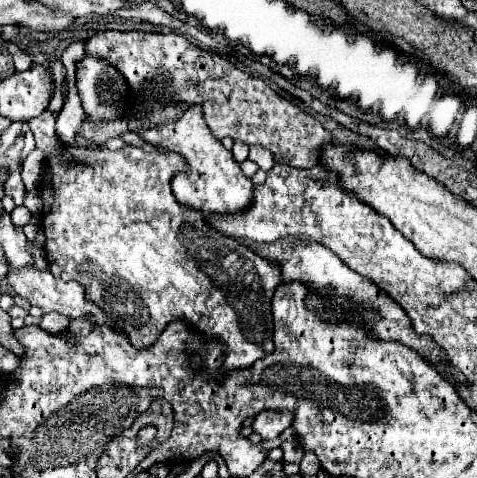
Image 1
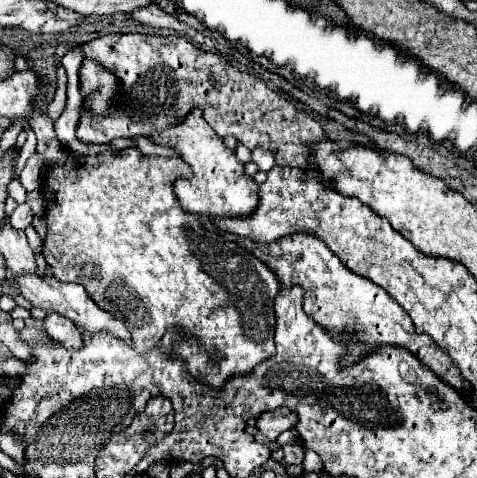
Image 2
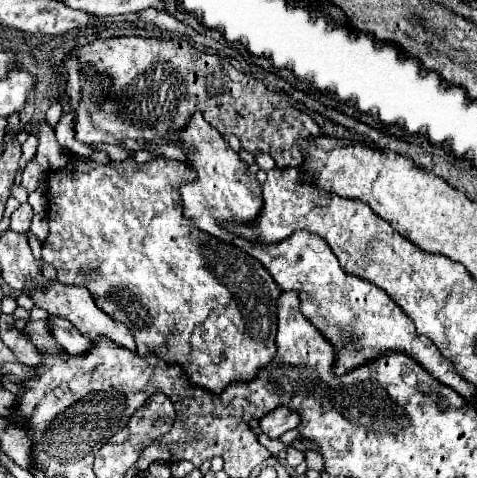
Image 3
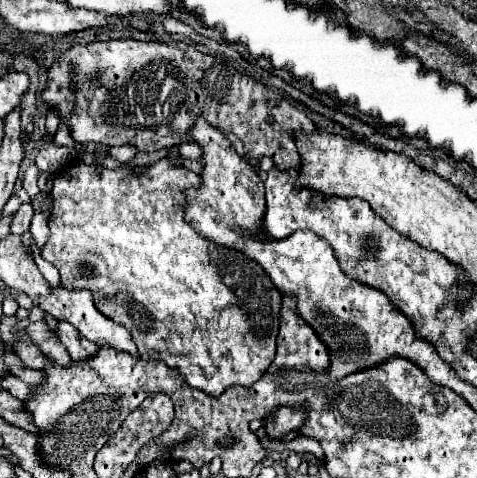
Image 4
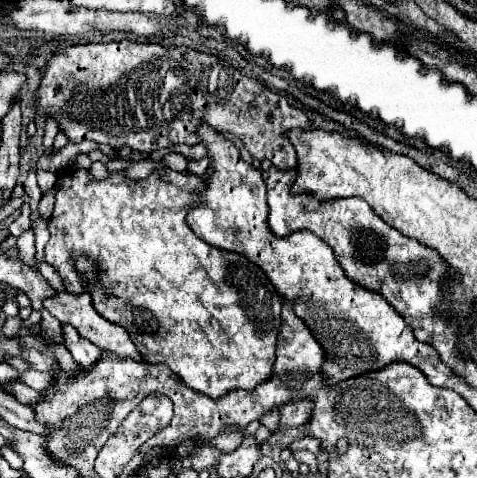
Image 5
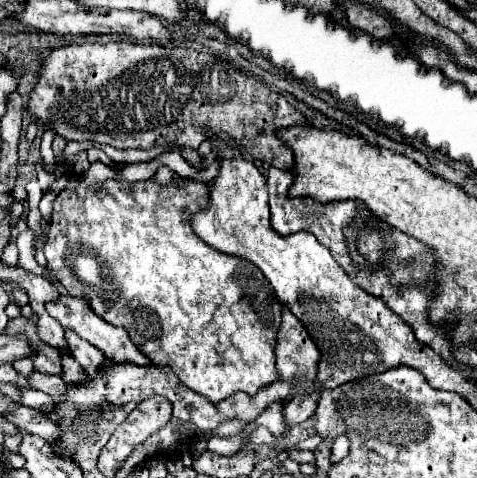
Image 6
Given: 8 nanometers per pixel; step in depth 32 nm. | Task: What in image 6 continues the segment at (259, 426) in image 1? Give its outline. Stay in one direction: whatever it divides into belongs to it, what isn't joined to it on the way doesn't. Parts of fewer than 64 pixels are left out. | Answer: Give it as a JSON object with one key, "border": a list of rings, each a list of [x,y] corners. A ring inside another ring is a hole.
{"border":[[[306,394],[306,396],[296,396],[284,406],[284,422],[288,426],[296,426],[300,422],[306,422],[314,410],[316,410],[318,394]]]}

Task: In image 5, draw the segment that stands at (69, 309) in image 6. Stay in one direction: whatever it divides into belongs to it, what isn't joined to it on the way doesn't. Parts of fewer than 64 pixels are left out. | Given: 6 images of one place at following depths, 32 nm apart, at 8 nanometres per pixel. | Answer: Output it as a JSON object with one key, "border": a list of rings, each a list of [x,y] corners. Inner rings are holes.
{"border":[[[64,290],[64,292],[56,292],[54,296],[44,298],[44,308],[46,308],[54,318],[58,318],[62,324],[72,324],[82,338],[90,340],[90,342],[96,344],[100,350],[110,350],[110,352],[114,352],[114,354],[118,354],[118,356],[132,356],[134,360],[142,360],[142,356],[136,352],[136,346],[134,346],[132,340],[130,340],[130,334],[128,334],[122,326],[112,324],[112,322],[108,322],[106,318],[102,318],[102,316],[94,310],[94,306],[92,306],[92,296],[90,296],[88,292],[82,292],[82,294],[72,294],[72,292],[66,292],[66,290]]]}

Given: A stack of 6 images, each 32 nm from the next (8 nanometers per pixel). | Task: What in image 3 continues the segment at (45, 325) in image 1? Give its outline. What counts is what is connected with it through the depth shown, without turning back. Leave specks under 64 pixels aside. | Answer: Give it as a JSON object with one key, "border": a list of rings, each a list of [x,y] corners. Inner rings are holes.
{"border":[[[50,316],[48,328],[56,342],[70,354],[80,354],[90,348],[90,340],[84,338],[76,326],[72,326],[68,320],[62,320],[60,316]]]}

